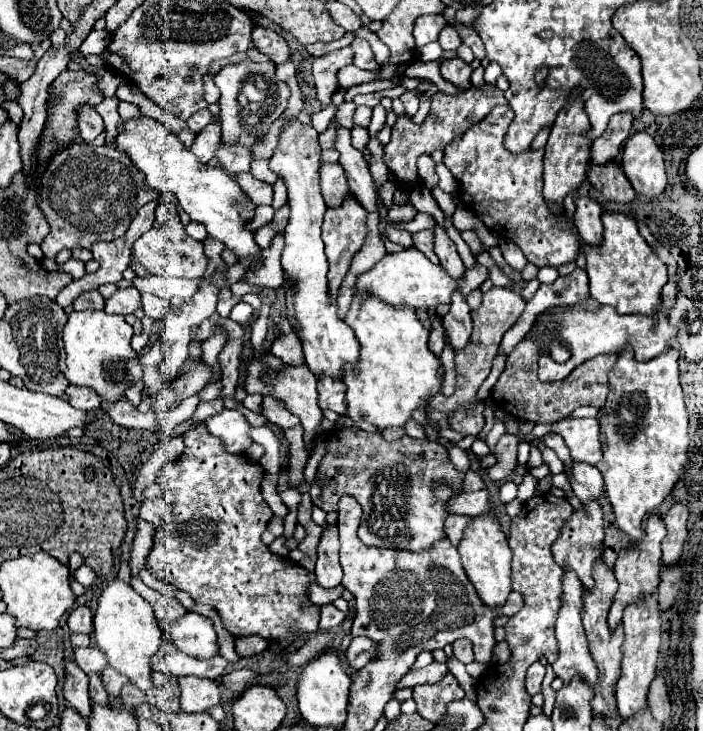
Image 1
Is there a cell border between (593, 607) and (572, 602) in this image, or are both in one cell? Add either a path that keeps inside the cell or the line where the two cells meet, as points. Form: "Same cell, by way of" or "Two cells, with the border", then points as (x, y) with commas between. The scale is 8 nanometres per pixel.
Two cells, with the border (585, 588), (582, 595), (583, 607), (581, 614), (582, 623), (589, 639), (590, 653), (596, 662), (598, 672), (598, 682), (595, 687)

